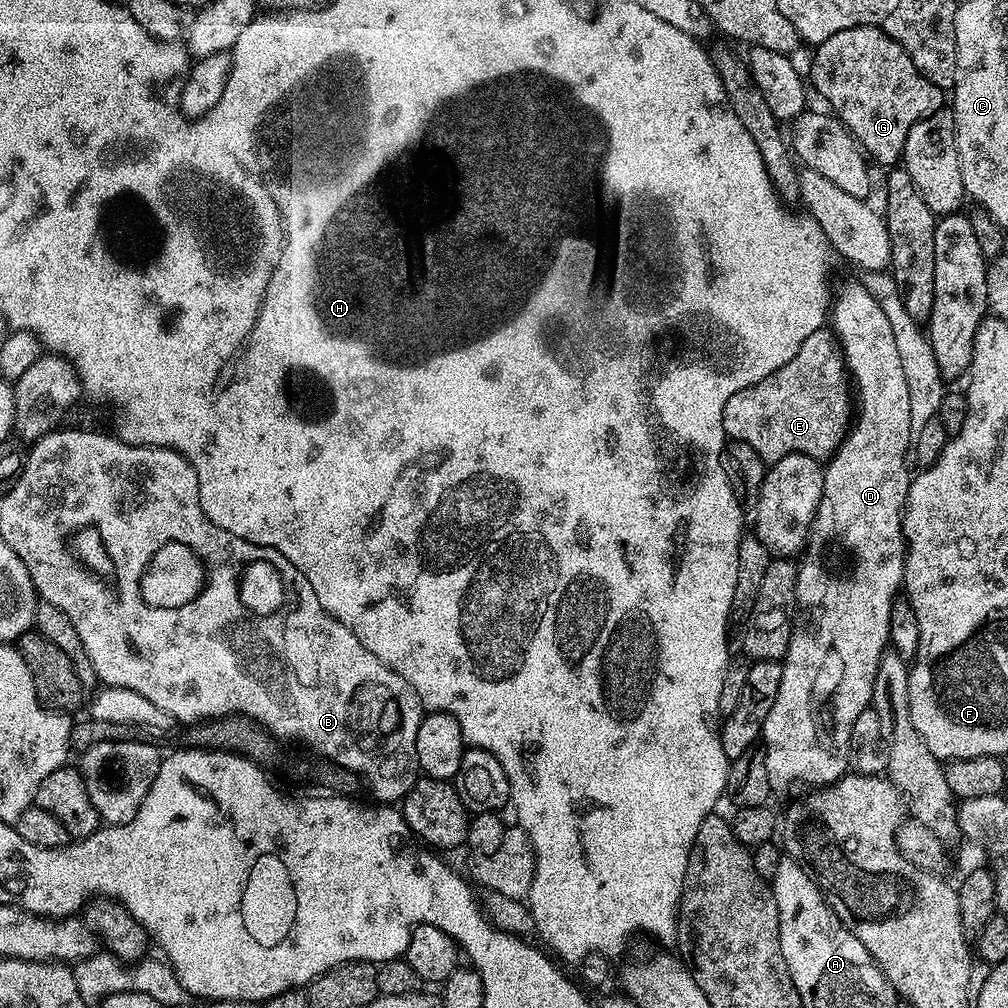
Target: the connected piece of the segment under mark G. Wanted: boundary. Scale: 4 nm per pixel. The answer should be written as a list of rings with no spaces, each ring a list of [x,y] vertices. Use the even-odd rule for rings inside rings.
[[[865,26],[842,30],[834,34],[834,38],[826,38],[826,42],[815,45],[813,52],[816,53],[812,56],[811,87],[816,87],[817,94],[829,104],[827,107],[836,119],[843,122],[861,149],[873,161],[876,159],[878,163],[884,164],[883,166],[896,166],[901,163],[910,126],[922,122],[922,118],[930,118],[930,114],[945,107],[945,93],[921,74],[918,66],[910,62],[910,54],[906,54],[906,50],[898,46],[898,42],[890,39],[883,27]]]

